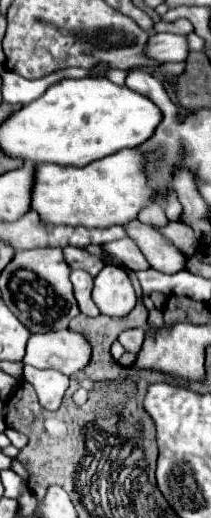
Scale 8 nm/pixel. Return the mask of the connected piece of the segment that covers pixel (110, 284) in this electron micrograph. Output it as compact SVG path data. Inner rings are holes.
M110 265L96 275L92 299L100 313L108 317L124 317L136 305L136 293L128 275Z

